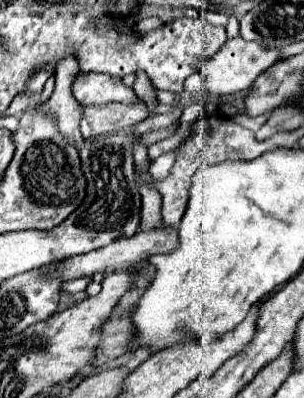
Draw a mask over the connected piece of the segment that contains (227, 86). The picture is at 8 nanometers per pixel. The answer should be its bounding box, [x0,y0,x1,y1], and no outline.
[201,37,279,95]

